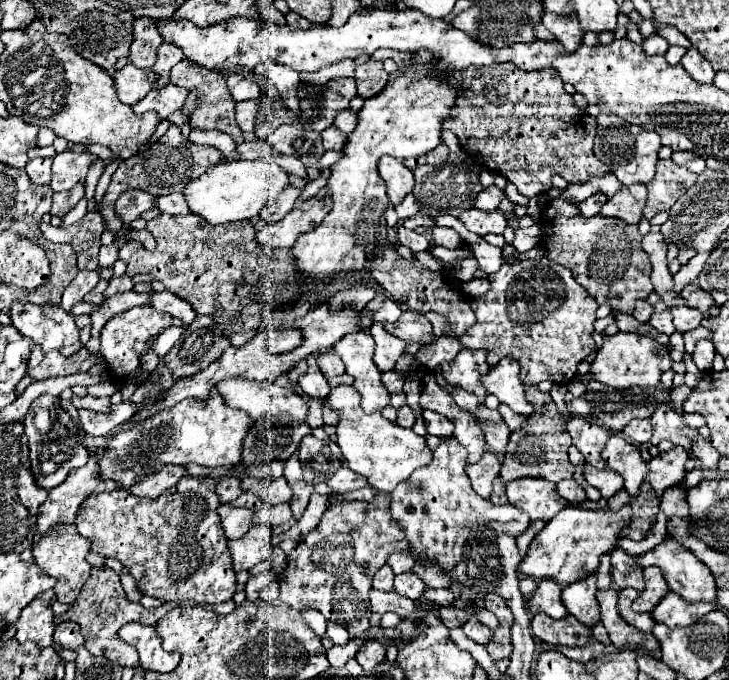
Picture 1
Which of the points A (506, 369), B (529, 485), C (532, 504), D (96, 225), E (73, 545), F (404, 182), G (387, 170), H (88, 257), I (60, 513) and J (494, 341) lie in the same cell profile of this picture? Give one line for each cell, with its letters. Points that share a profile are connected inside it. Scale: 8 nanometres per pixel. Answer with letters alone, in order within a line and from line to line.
A
B C
D H
E
F G
I
J

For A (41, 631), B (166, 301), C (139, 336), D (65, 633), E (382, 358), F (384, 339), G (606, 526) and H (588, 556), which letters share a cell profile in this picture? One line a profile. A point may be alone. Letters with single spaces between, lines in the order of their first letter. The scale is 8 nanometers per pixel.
A
B
C
D
E F
G H

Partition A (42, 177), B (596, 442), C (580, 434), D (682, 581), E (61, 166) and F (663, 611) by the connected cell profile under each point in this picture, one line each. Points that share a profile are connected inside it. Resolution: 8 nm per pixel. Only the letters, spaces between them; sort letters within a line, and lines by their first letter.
A
B C
D
E
F

